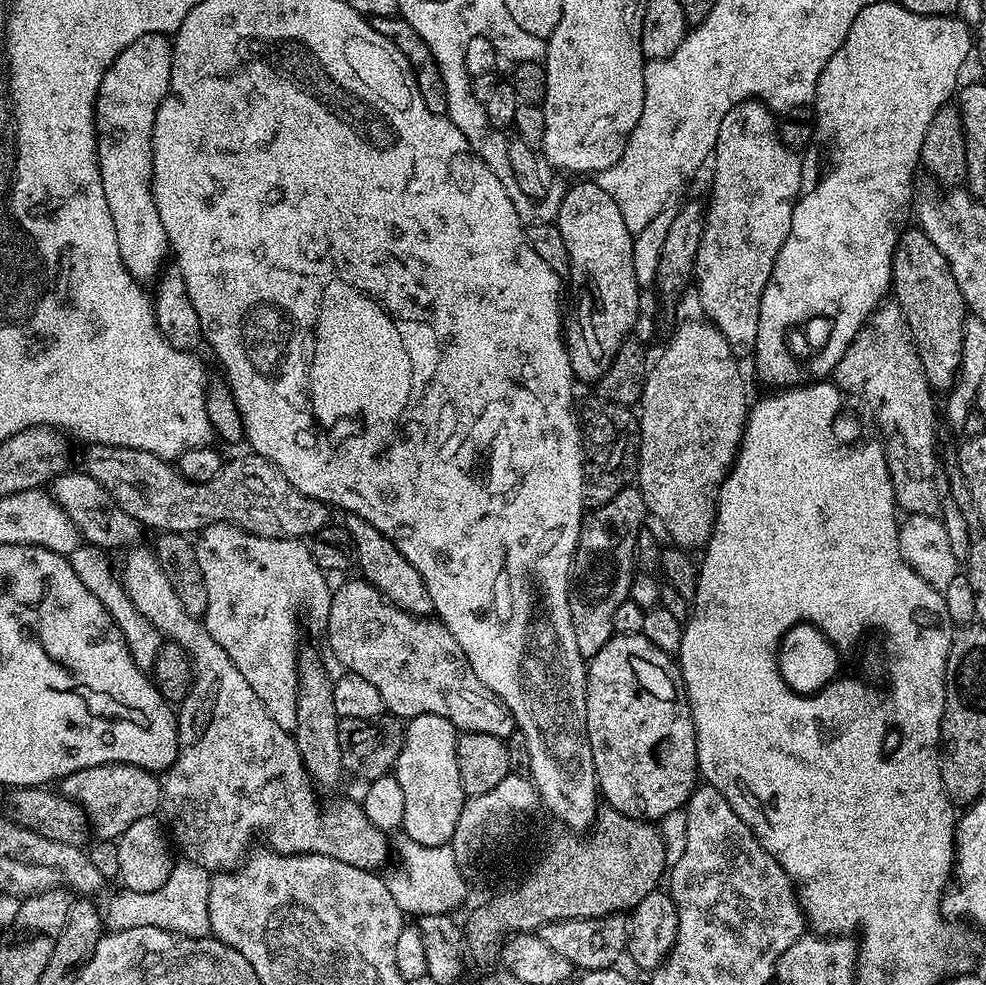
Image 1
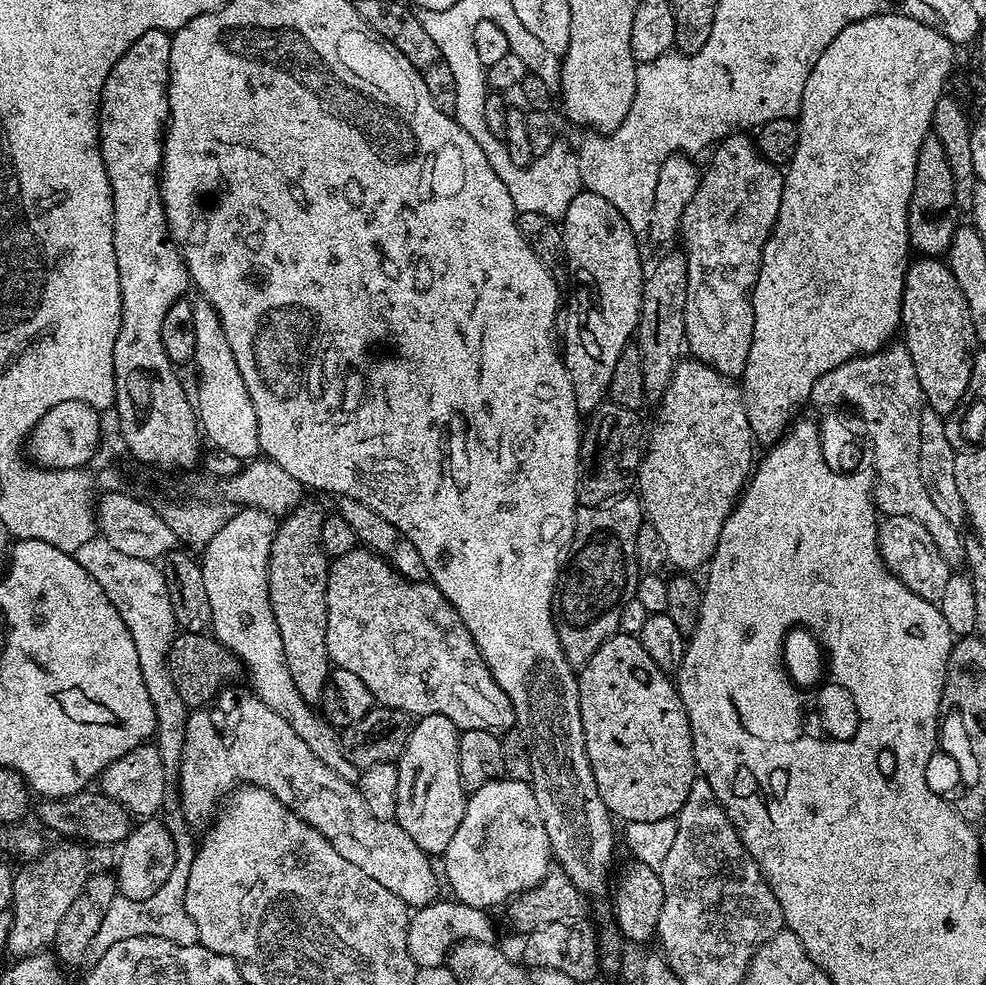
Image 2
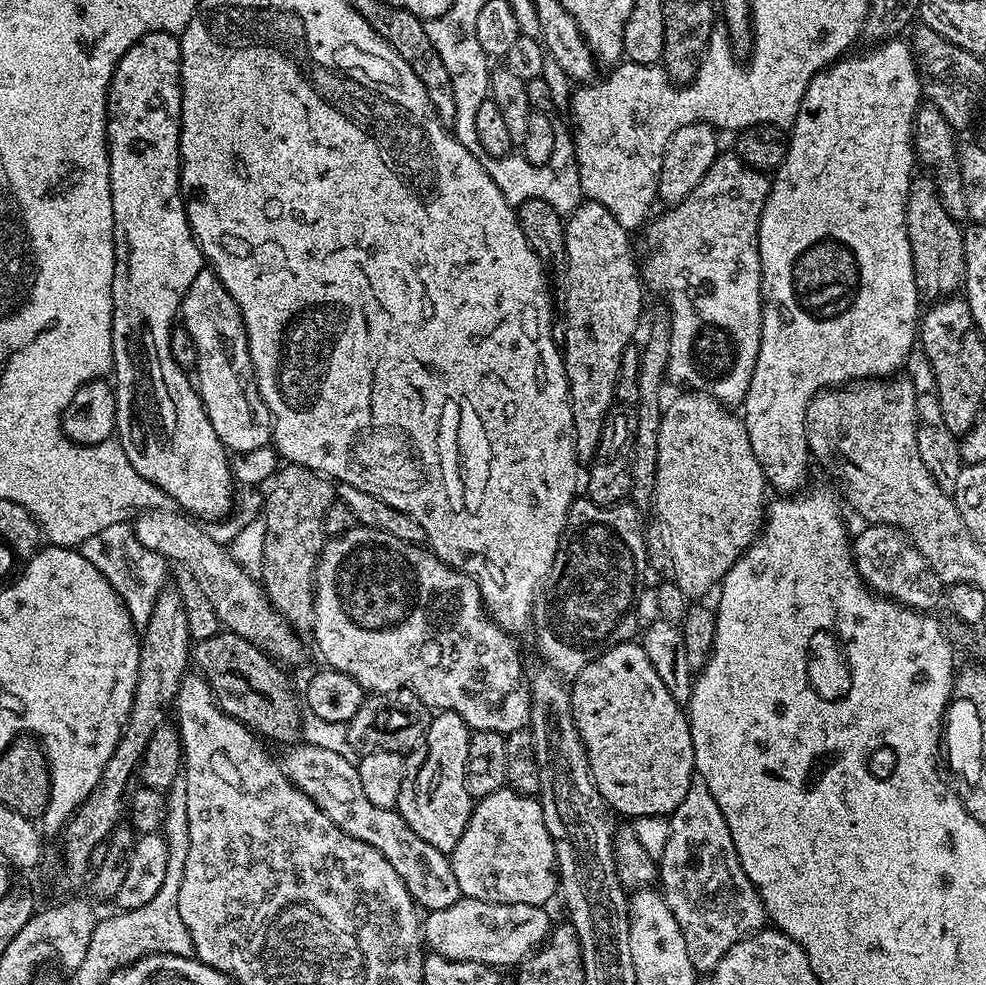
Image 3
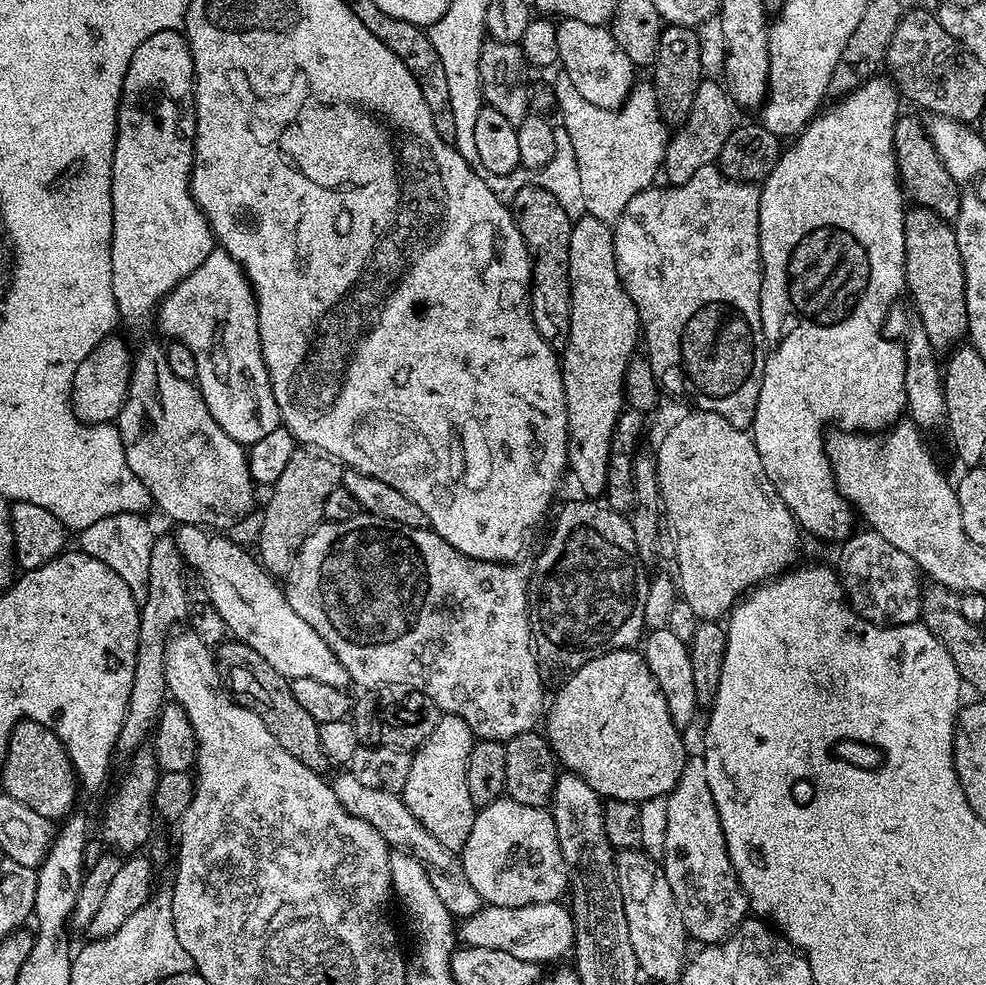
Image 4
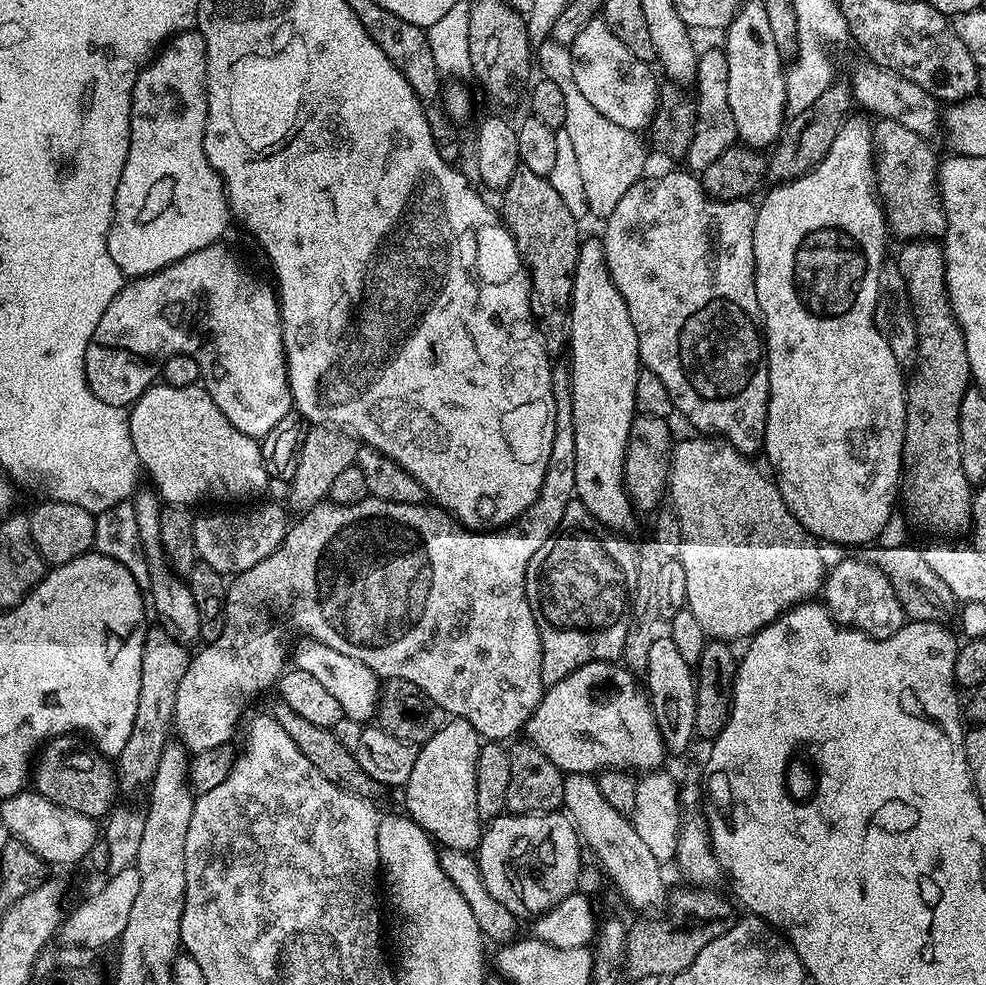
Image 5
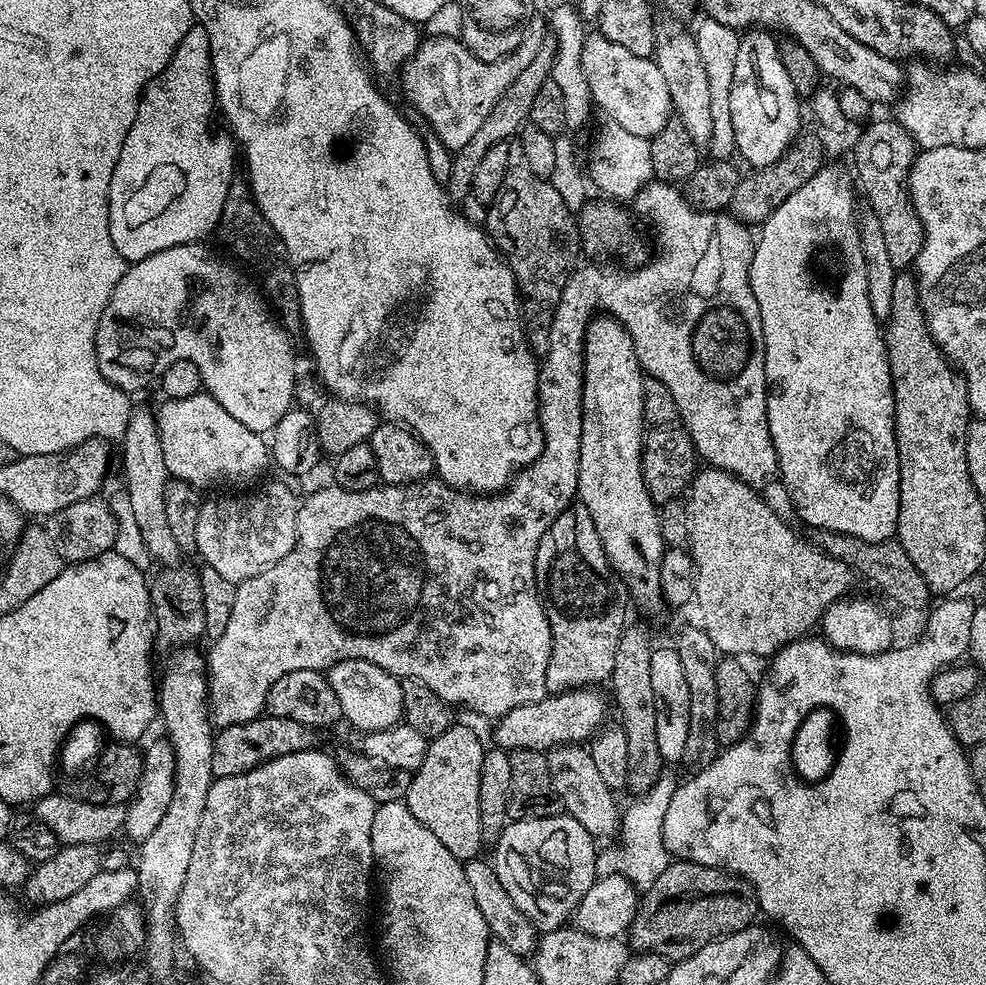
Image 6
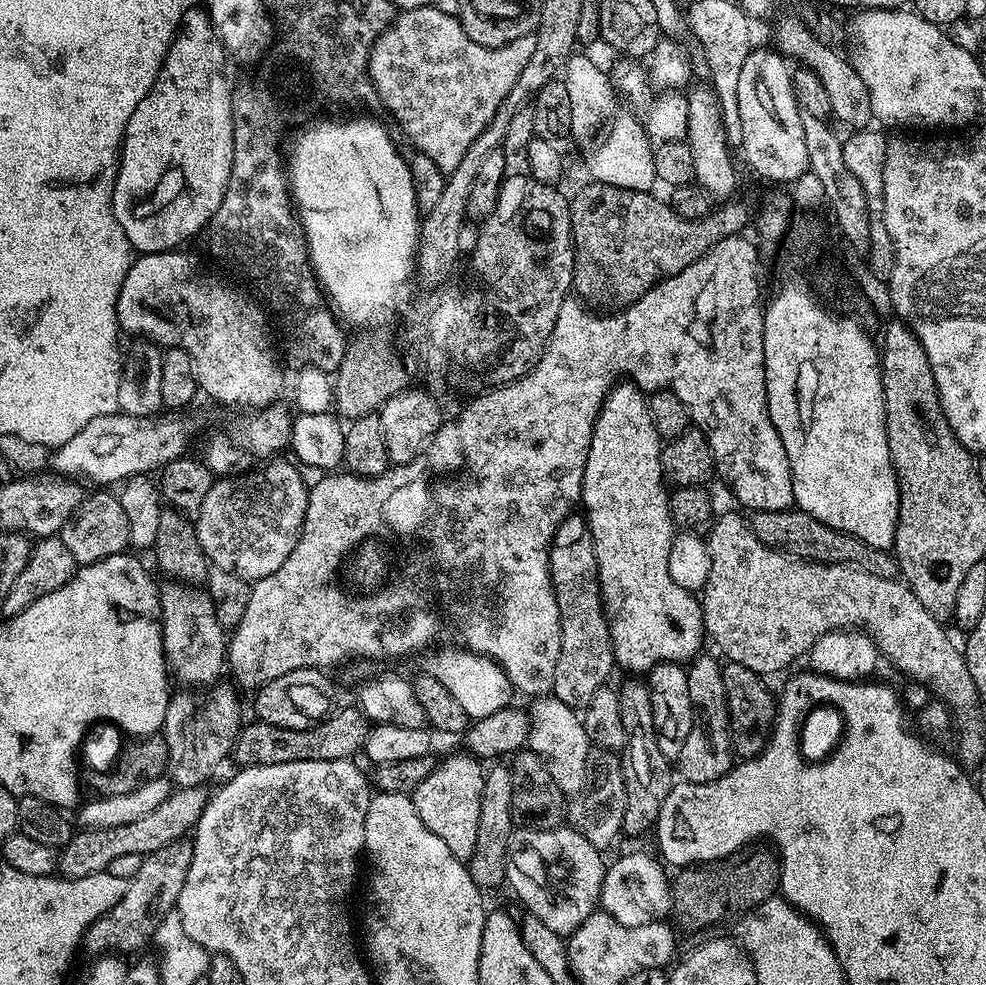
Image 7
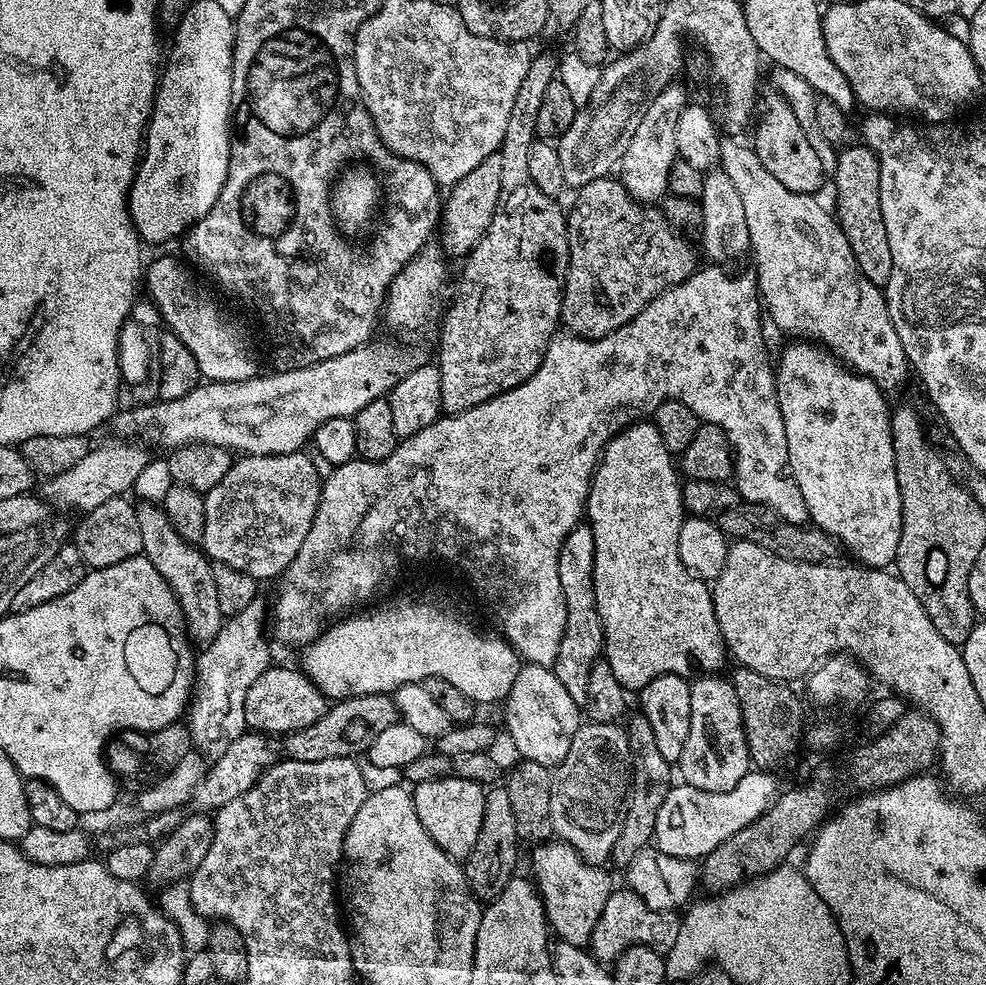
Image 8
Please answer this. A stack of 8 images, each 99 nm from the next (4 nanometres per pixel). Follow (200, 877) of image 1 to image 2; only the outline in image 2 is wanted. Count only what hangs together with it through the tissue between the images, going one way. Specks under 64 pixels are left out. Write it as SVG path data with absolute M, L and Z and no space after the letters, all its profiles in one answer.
M176 806L170 808L162 816L164 824L174 838L176 847L174 870L170 870L170 878L166 878L166 882L162 882L162 890L158 890L158 894L150 894L150 898L135 900L117 894L114 902L110 902L110 910L106 910L106 918L102 918L102 926L98 926L98 934L94 934L91 950L93 957L101 956L103 952L110 950L110 946L114 946L116 942L126 942L126 938L153 936L169 940L178 946L200 943L198 930L186 914L186 881L190 878L190 866L194 862L198 844L195 839L192 841L193 829L185 820L183 812Z

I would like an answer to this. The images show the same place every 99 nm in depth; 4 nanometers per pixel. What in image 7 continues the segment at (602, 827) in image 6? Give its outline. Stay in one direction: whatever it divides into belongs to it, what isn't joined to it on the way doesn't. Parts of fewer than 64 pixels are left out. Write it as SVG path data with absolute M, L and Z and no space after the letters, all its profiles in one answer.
M551 694L535 697L531 704L527 747L544 759L554 782L558 782L561 790L566 794L579 793L585 787L584 779L588 776L588 748L590 749L581 713Z

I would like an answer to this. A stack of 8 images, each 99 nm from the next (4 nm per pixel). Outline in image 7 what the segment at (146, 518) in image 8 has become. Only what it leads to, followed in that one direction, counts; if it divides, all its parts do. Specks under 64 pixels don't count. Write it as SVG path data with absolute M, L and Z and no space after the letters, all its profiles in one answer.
M164 582L159 585L160 614L162 617L162 631L164 633L164 658L173 677L176 676L184 684L208 684L212 686L221 679L220 671L226 668L226 653L228 640L226 629L218 622L214 614L214 602L203 587L193 586L183 582Z

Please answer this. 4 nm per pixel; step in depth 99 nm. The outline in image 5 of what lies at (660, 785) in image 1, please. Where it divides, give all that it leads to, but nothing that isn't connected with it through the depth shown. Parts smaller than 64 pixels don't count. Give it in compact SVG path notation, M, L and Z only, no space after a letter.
M595 660L586 666L582 666L578 670L574 670L570 674L566 674L566 678L562 678L562 682L547 685L544 689L544 697L538 702L538 706L530 714L530 718L525 722L522 729L527 743L538 746L538 750L542 750L542 754L546 754L546 758L550 758L550 762L554 762L554 766L558 766L560 771L565 774L599 774L612 769L627 770L633 774L643 774L646 772L655 772L661 767L660 764L666 757L666 749L662 742L662 734L658 730L658 722L654 718L654 710L652 709L652 701L645 689L636 680L629 669L625 668L623 663L613 662L610 660Z

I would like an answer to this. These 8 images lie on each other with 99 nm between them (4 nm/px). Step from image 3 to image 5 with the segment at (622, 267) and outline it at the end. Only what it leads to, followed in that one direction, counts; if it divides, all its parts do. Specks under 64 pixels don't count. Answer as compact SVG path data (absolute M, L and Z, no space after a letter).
M585 239L578 250L576 269L572 275L570 311L566 321L568 356L572 359L570 383L572 386L572 417L574 418L574 482L575 499L598 518L607 528L624 530L634 517L634 505L624 489L624 459L630 438L632 420L638 415L634 386L641 370L638 334L634 334L634 322L630 322L630 310L610 278L606 266L603 239Z

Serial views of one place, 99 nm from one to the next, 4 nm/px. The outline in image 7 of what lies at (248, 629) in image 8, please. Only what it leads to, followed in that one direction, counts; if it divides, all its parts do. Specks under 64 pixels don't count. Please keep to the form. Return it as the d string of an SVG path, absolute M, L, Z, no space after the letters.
M224 682L217 683L209 691L213 692L208 696L208 705L205 706L204 712L195 708L188 696L173 695L169 699L162 735L168 751L167 771L176 788L201 787L205 783L204 779L227 756L229 759L233 755L242 719L240 720L240 700L236 697L237 689L232 688L227 688Z

